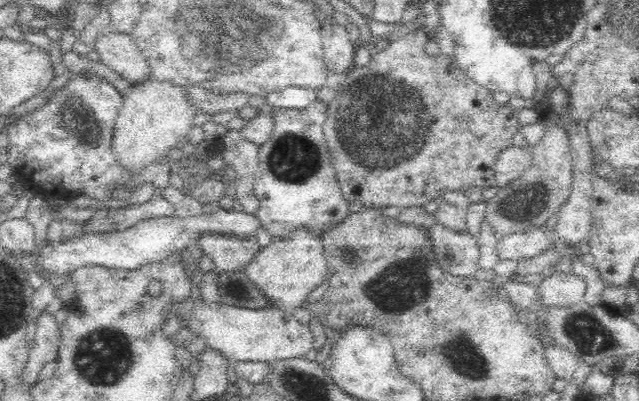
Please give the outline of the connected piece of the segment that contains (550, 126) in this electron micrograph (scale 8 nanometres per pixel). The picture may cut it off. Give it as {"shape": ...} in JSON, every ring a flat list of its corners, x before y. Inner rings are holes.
{"shape":[[544,120,544,136,532,146,532,163,529,169,505,187,498,188,496,195,487,201,483,220,495,235,497,241,512,233,522,232,531,226,540,226,551,218,556,218,560,208,571,193,573,167,570,143,562,127]]}

